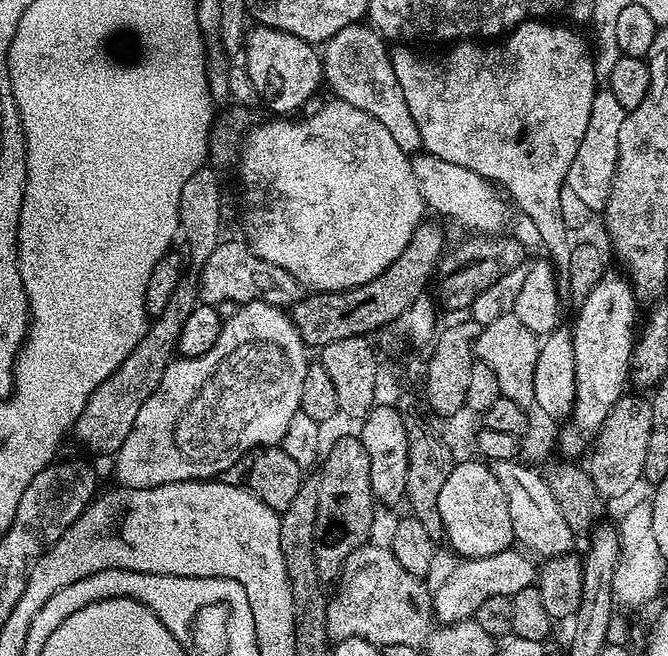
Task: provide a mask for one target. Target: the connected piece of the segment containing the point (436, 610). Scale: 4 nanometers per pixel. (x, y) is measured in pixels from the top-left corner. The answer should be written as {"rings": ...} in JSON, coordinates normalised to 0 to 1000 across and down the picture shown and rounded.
{"rings":[[[762,838],[734,845],[728,851],[710,851],[708,854],[690,852],[678,864],[677,870],[654,889],[647,902],[647,930],[651,944],[660,953],[675,954],[687,951],[692,945],[711,941],[716,924],[728,918],[728,912],[746,912],[747,909],[768,909],[775,899],[795,896],[804,889],[805,866],[796,861],[783,840]]]}

